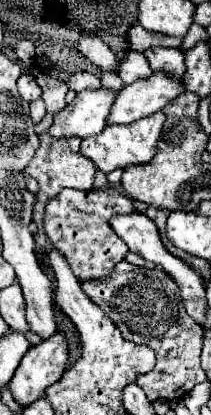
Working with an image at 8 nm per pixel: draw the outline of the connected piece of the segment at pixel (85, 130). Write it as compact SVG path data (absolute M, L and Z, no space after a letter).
M98 89L98 91L80 91L76 99L54 115L54 123L48 129L48 135L58 139L70 137L96 137L106 127L106 117L118 93Z

